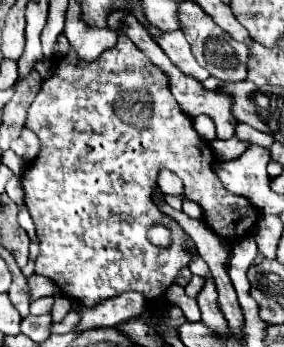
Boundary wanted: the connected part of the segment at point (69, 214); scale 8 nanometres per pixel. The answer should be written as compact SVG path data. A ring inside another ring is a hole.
M124 33L118 35L116 47L102 51L102 55L92 63L78 59L72 49L58 55L52 79L44 79L34 103L28 109L26 127L42 141L40 155L22 175L24 201L36 225L42 251L36 259L36 273L52 279L66 297L96 305L98 301L116 297L124 291L140 291L144 297L154 299L164 295L180 269L188 265L190 253L186 251L182 239L184 231L150 203L150 193L156 187L160 167L180 175L184 181L184 197L202 207L204 221L222 239L246 235L256 225L256 209L252 203L244 197L228 193L220 185L212 169L215 154L209 142L202 141L194 131L190 117L178 107L168 89L166 75L154 67ZM154 225L170 229L172 243L168 247L156 247L148 241L146 233Z

